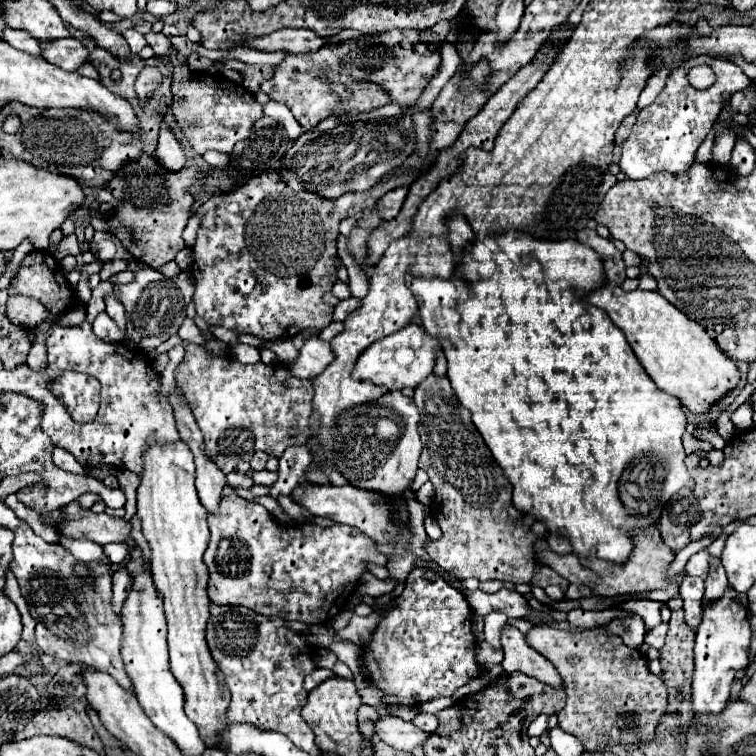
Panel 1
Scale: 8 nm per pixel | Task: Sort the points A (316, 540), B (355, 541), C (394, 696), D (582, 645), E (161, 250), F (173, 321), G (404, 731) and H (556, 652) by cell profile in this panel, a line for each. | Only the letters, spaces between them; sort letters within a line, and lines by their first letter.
A B
C
D H
E
F
G

